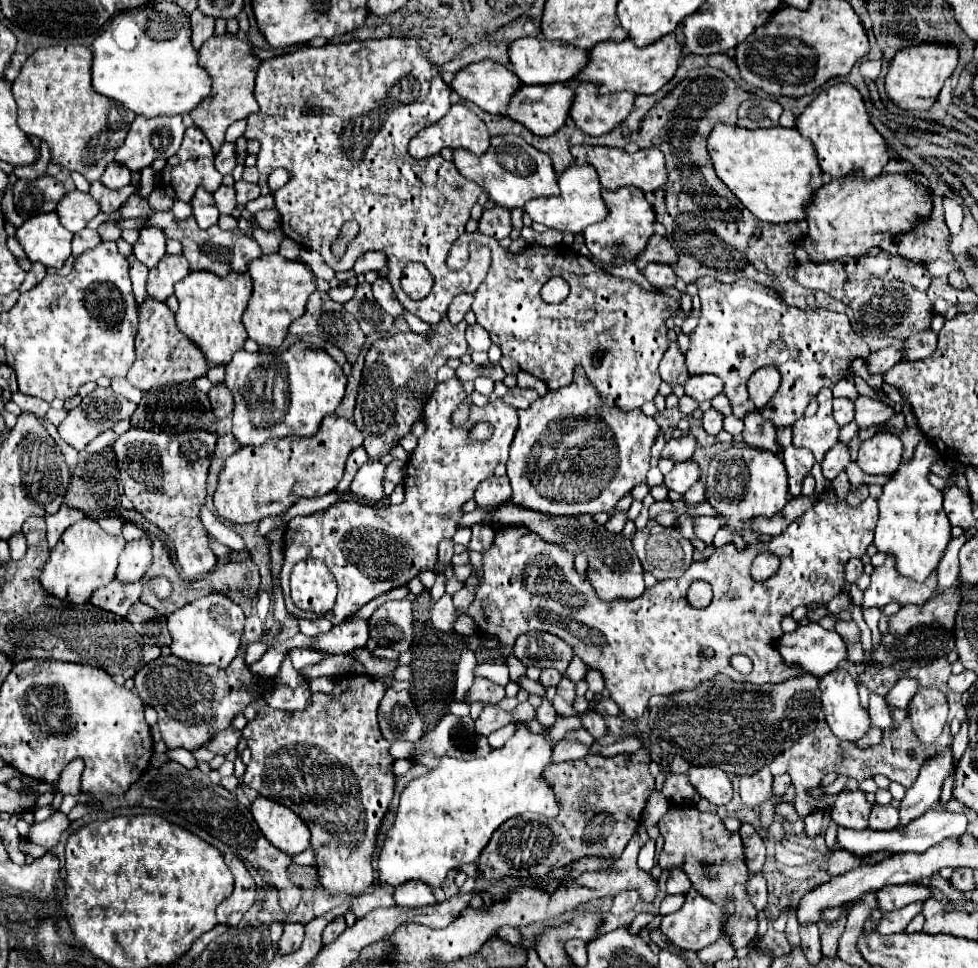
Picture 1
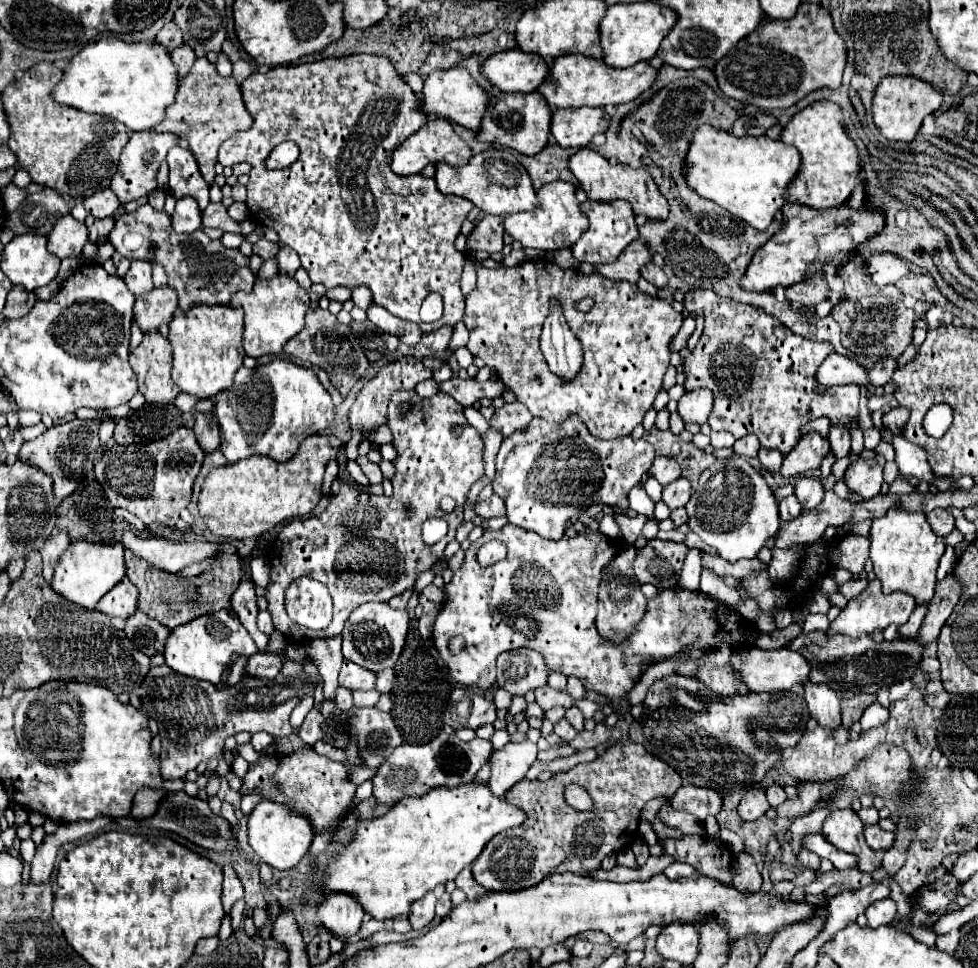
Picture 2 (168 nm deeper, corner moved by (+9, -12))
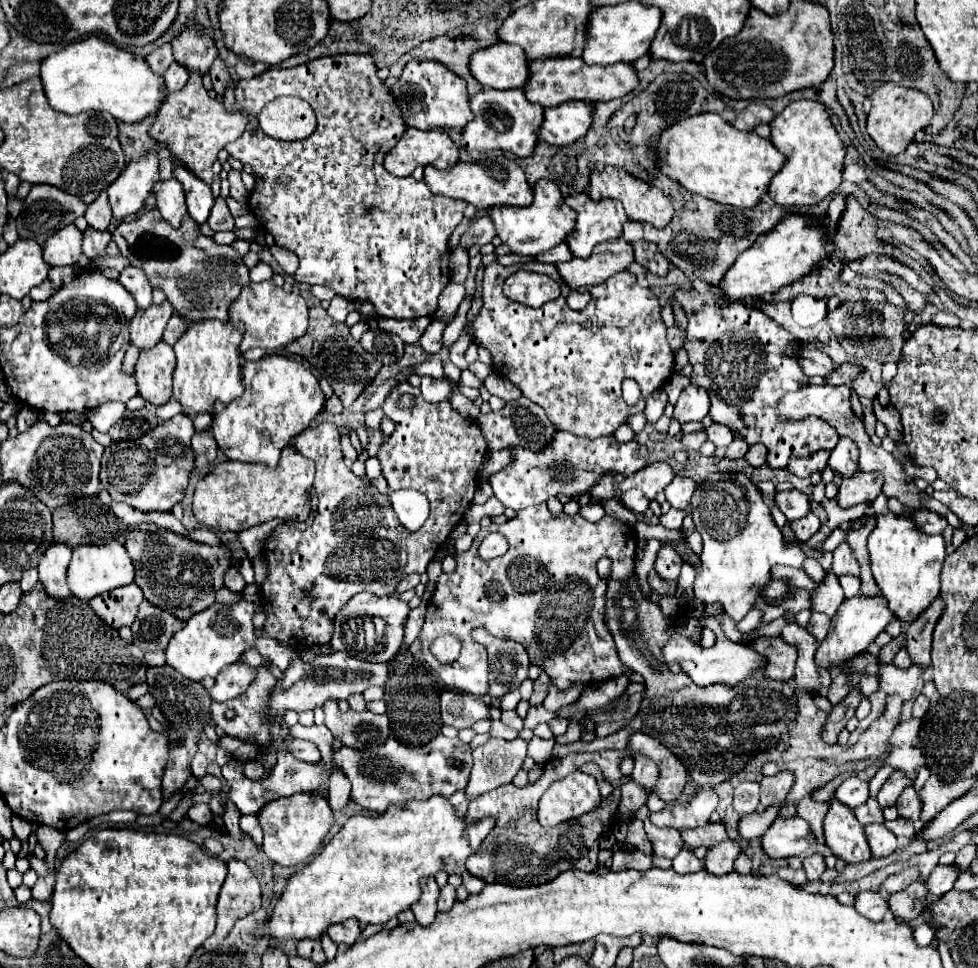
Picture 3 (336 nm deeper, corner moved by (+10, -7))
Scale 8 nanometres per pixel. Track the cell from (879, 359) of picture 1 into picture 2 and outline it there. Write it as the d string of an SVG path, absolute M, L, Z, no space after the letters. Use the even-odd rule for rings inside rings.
M830 353L822 361L822 365L816 371L816 381L824 387L854 383L870 389L870 381L866 381L866 371L856 361L838 353Z

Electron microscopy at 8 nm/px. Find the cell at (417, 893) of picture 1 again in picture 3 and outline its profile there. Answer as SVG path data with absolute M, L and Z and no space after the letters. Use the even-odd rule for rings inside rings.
M423 878L421 880L421 888L423 888L423 894L419 898L419 902L415 902L411 906L413 914L415 914L415 920L421 924L421 926L429 926L433 920L435 920L435 914L437 914L437 898L439 898L439 886L435 882L435 878Z

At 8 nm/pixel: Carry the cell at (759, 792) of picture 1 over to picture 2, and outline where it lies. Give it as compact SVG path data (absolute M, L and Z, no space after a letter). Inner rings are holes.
M762 787L758 789L750 789L740 805L738 805L738 815L742 817L742 821L756 821L758 817L762 817L768 811L768 801L766 801L766 793Z

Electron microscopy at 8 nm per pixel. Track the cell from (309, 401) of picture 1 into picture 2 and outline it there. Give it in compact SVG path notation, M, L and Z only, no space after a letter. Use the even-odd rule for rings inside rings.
M274 359L254 369L240 367L232 389L214 397L214 415L222 435L220 451L228 463L238 463L252 455L266 455L284 463L296 453L300 441L332 425L334 405L312 369Z

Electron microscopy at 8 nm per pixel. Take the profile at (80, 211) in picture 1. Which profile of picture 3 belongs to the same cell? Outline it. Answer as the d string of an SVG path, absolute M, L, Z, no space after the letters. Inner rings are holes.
M75 224L61 228L45 242L45 262L51 266L75 264L81 254L81 230Z

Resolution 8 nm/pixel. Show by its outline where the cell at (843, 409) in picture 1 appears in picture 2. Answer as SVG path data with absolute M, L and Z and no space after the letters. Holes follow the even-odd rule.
M838 425L838 429L830 429L830 445L834 451L834 457L846 457L852 453L850 449L850 433Z

